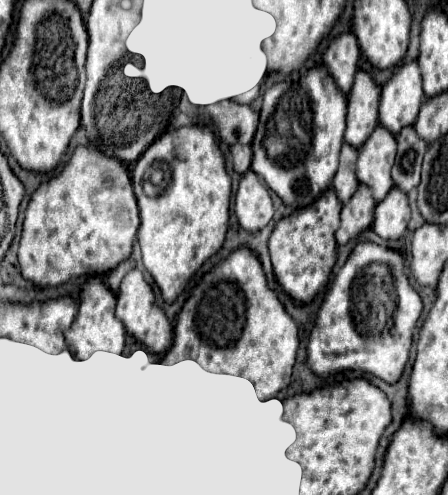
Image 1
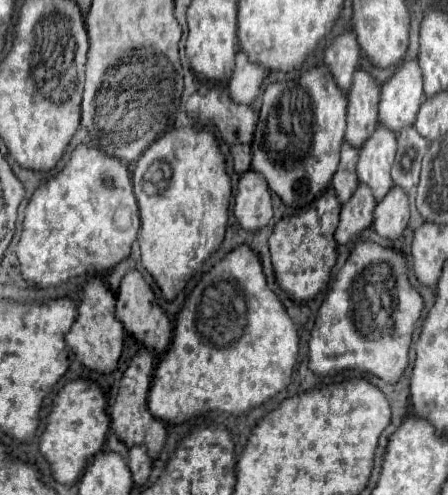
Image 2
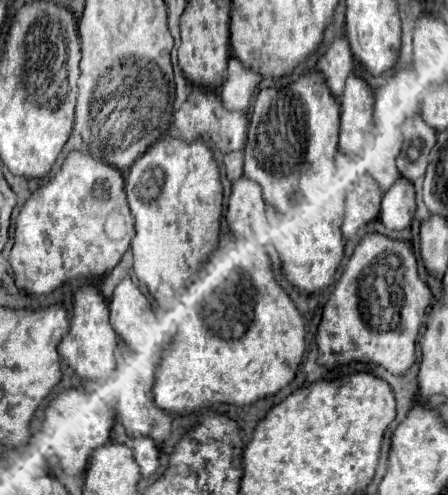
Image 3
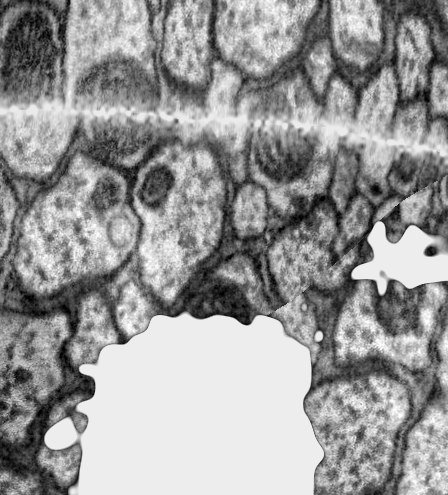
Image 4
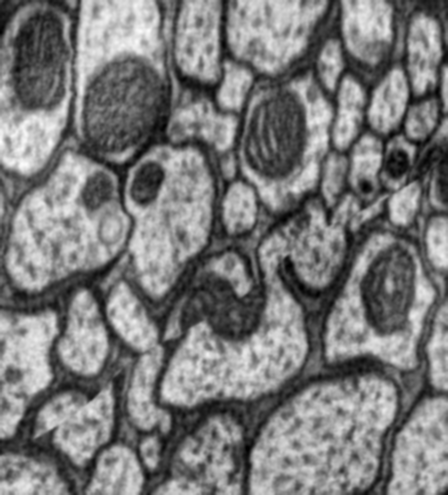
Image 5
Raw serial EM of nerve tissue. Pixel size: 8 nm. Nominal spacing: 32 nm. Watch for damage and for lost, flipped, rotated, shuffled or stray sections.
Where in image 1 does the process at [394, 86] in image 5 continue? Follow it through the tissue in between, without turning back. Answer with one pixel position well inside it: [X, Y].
[401, 100]

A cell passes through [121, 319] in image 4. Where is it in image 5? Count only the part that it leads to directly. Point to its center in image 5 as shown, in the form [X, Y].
[127, 315]

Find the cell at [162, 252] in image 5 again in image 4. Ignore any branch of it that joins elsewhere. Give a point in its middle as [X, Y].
[178, 233]

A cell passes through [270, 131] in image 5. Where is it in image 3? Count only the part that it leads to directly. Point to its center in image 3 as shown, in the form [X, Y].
[291, 140]

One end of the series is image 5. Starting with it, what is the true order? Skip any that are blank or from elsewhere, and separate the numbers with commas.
5, 4, 3, 2, 1

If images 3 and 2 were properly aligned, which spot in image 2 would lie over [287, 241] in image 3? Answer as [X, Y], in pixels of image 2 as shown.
[283, 251]

